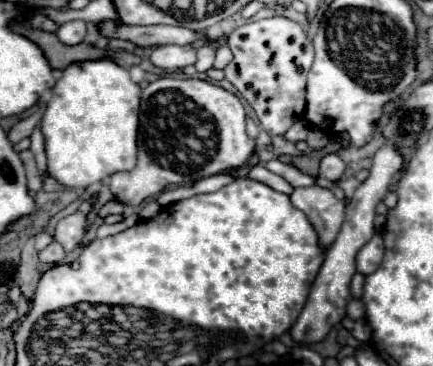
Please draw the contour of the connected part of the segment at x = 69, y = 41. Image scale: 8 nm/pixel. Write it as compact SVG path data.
M69 21L57 29L57 37L65 45L77 45L85 39L85 21Z

